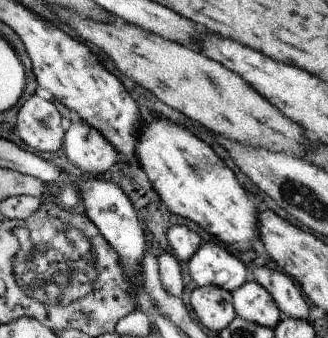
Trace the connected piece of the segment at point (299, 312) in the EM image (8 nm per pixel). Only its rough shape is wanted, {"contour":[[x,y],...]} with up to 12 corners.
{"contour":[[254,267],[282,317],[308,320],[310,307],[288,274]]}

